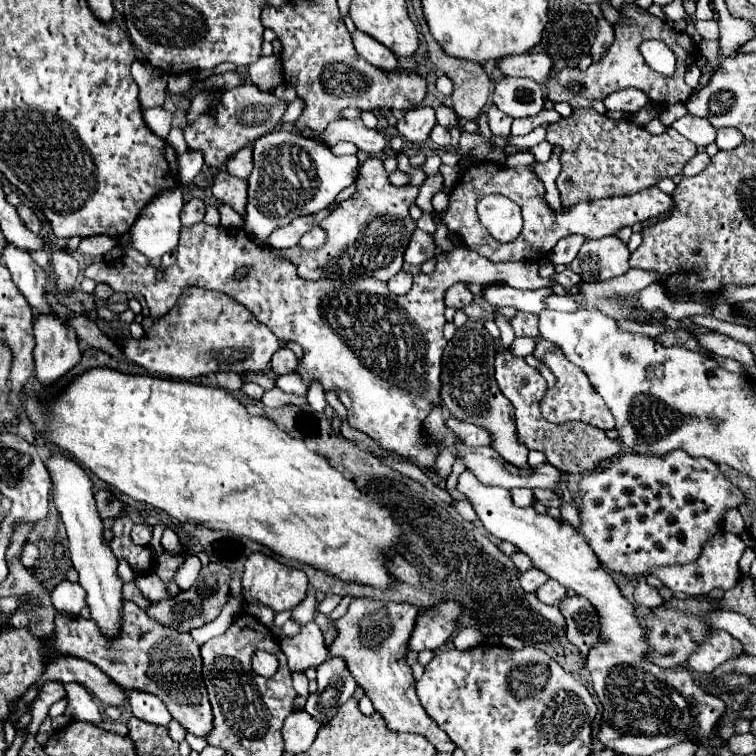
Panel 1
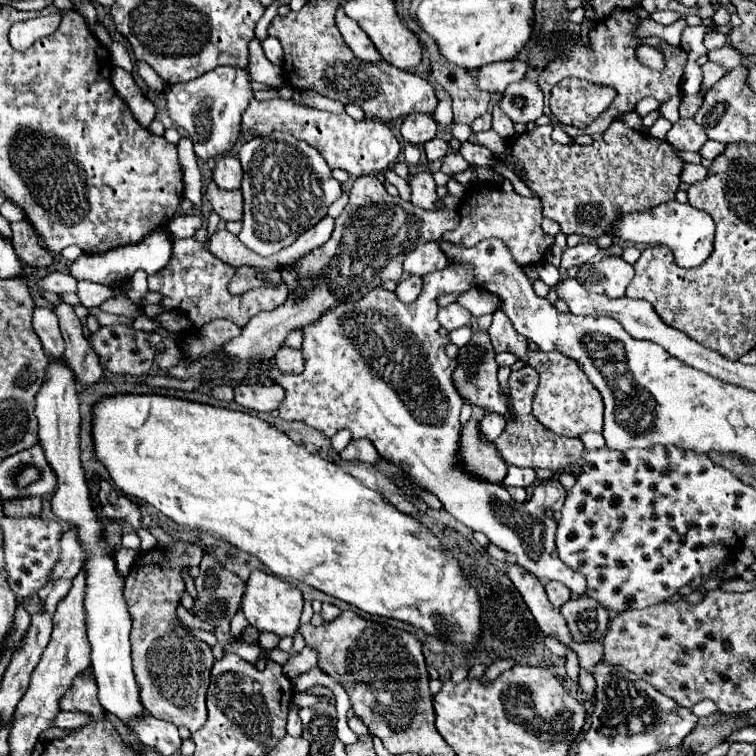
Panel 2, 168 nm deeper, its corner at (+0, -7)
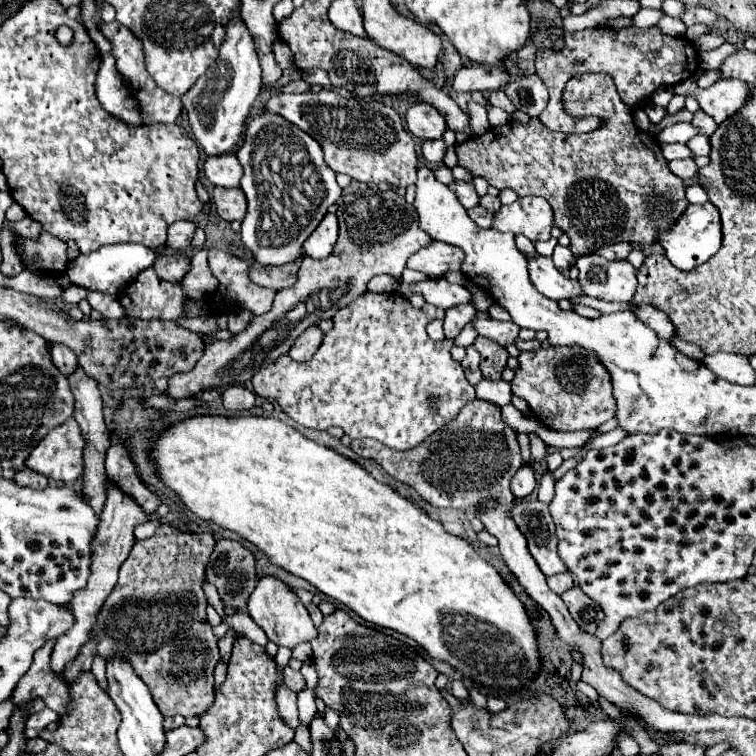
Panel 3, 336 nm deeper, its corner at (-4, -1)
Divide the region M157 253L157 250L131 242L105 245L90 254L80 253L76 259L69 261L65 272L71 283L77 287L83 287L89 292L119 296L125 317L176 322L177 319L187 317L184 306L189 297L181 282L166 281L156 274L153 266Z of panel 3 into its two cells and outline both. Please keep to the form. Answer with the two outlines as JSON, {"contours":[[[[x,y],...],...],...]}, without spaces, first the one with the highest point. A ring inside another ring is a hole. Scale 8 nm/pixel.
{"contours":[[[[131,242],[115,243],[99,247],[90,254],[80,253],[76,259],[69,261],[66,275],[72,284],[83,287],[89,292],[108,293],[119,296],[125,286],[136,279],[137,274],[155,265],[157,250],[149,249],[145,245],[132,244]]],[[[153,267],[143,269],[137,274],[136,279],[130,285],[125,286],[124,291],[119,294],[119,303],[124,309],[125,317],[134,317],[145,320],[165,320],[174,321],[186,318],[184,306],[189,297],[181,282],[171,282],[161,279]]]]}

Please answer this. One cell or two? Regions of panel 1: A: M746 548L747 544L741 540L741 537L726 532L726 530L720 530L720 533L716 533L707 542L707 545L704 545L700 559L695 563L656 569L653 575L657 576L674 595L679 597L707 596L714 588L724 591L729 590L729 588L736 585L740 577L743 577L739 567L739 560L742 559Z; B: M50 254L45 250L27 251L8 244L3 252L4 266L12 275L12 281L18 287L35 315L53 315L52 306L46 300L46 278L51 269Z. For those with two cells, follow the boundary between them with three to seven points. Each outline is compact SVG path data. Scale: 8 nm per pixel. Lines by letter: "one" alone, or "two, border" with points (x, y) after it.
A: one
B: two, border (29, 251), (29, 255), (47, 271)

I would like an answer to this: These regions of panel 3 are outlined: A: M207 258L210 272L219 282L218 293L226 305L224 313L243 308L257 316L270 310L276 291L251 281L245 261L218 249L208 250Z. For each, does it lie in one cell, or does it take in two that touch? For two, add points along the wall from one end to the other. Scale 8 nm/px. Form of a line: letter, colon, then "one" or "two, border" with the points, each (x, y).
A: one

